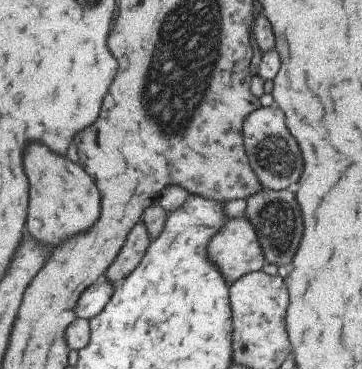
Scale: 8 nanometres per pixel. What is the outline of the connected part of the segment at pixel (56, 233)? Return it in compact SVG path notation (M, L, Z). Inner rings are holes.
M29 144L23 156L25 174L29 180L29 210L27 230L39 242L57 246L61 240L90 229L100 217L100 190L96 181L81 166L69 158L47 150L41 144Z

